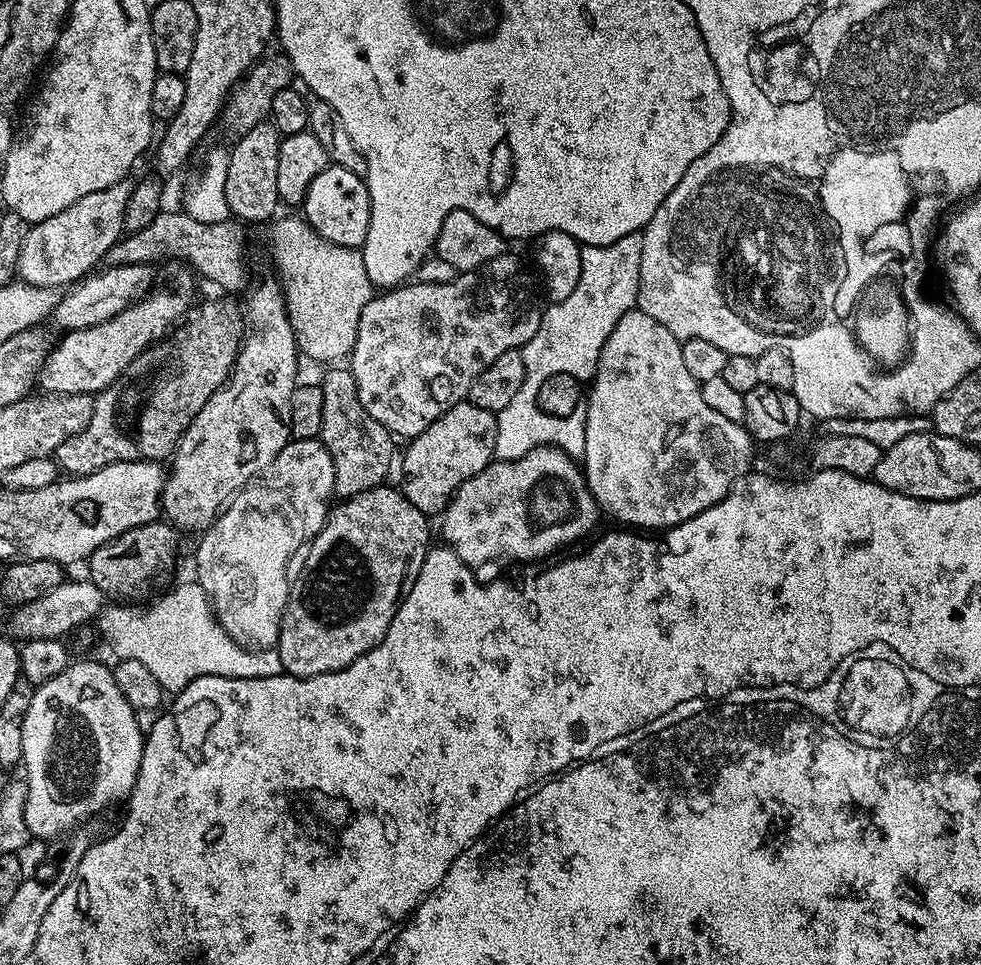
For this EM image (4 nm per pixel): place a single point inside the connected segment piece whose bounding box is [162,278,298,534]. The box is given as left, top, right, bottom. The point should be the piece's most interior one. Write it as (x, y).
(244, 425)

